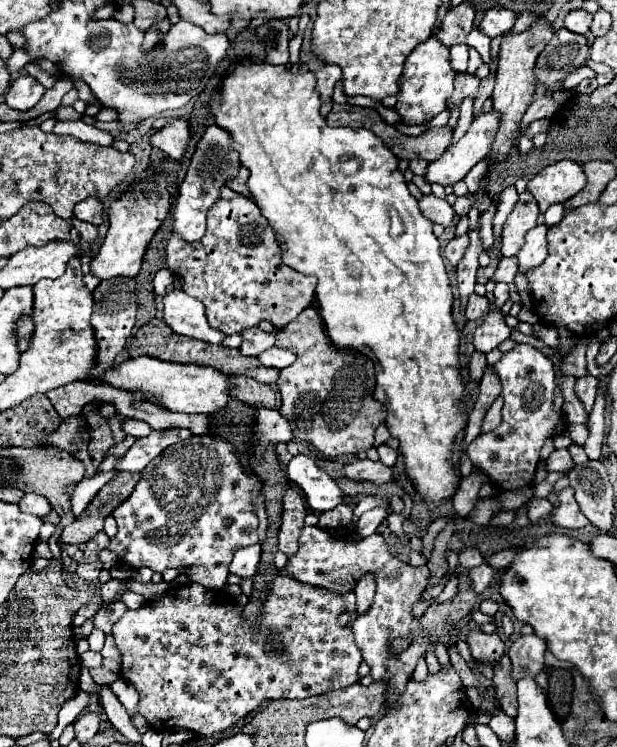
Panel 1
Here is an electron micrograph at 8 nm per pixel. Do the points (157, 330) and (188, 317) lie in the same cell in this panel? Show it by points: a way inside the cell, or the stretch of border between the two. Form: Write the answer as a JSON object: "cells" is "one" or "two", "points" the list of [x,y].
{"cells":"two","points":[[164,319],[166,324],[176,334],[194,337],[211,345],[222,345]]}

